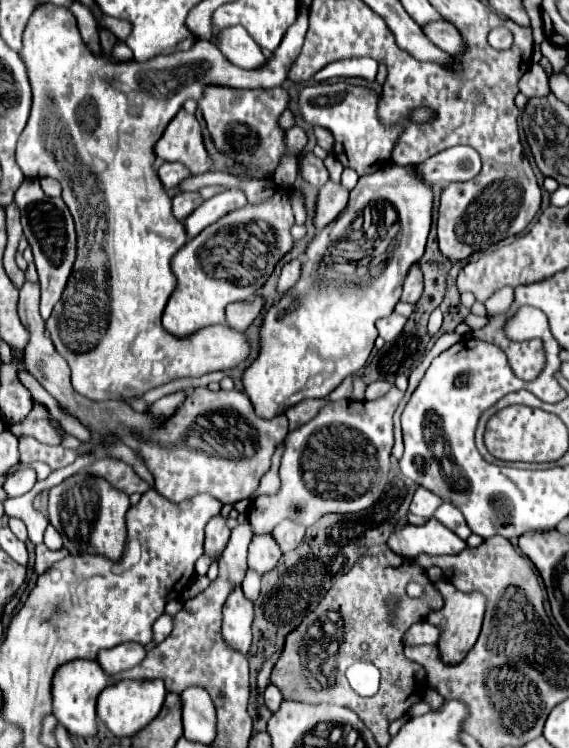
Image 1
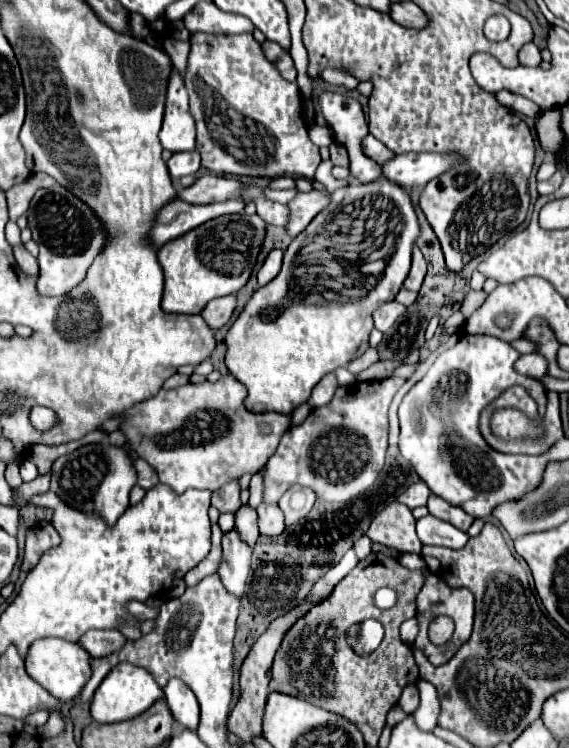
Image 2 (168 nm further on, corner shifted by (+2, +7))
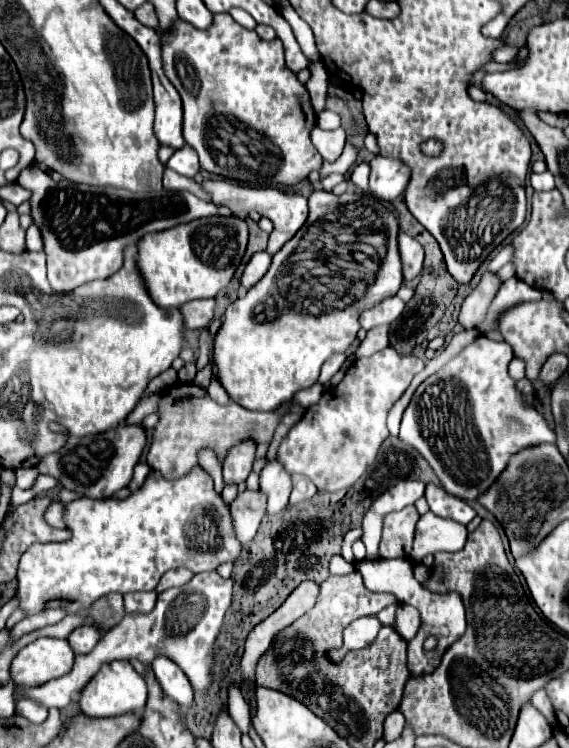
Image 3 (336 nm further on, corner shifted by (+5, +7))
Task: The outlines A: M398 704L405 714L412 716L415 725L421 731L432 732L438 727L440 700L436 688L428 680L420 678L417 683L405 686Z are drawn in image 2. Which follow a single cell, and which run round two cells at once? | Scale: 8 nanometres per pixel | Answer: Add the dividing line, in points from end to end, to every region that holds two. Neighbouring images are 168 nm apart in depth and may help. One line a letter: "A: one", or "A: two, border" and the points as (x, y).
A: two, border (416, 683), (419, 703), (412, 714)

